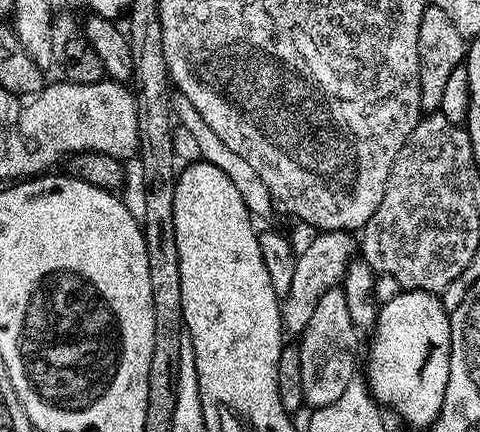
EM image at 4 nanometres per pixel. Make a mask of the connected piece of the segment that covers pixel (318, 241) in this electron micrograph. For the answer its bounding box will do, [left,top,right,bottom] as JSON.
[280,232,358,337]

